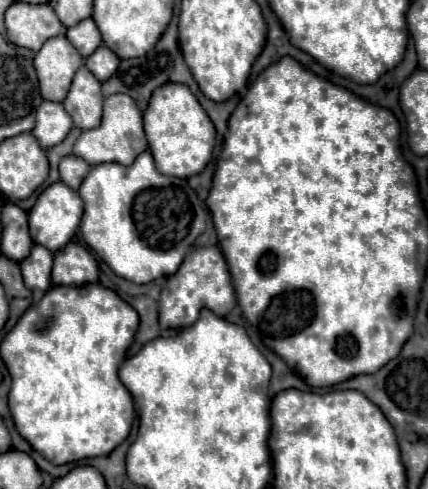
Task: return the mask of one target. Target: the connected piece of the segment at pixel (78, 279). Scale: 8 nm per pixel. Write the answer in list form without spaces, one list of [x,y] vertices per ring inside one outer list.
[[[68,243],[54,255],[54,285],[86,285],[98,281],[98,263],[82,245]]]

